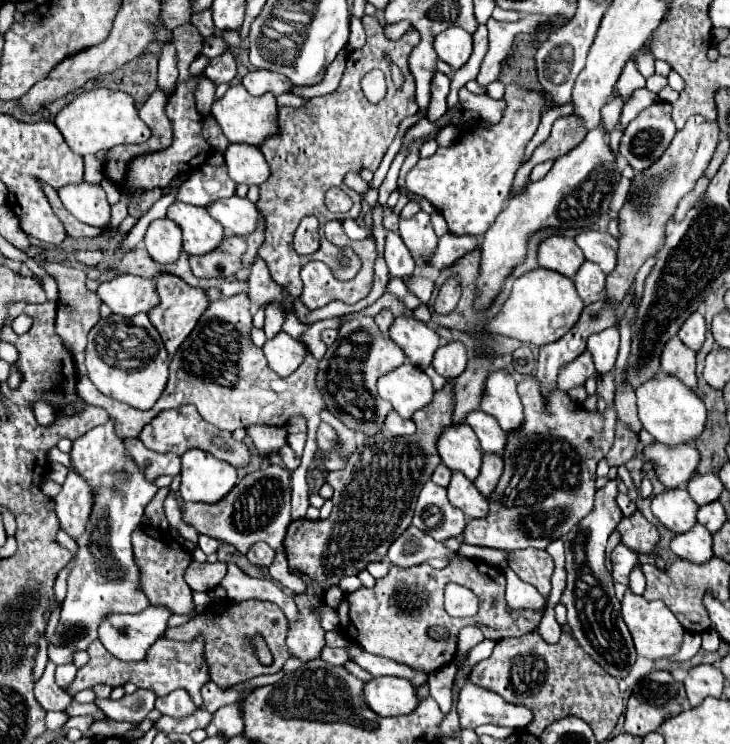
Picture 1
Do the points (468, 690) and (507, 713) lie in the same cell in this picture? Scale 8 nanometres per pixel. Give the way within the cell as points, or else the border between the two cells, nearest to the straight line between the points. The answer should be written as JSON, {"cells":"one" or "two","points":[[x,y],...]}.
{"cells":"one","points":[[487,702]]}

